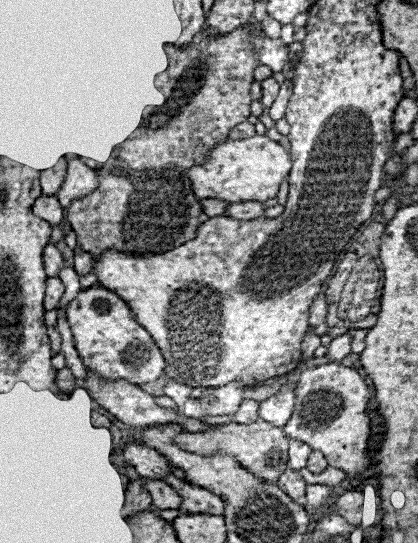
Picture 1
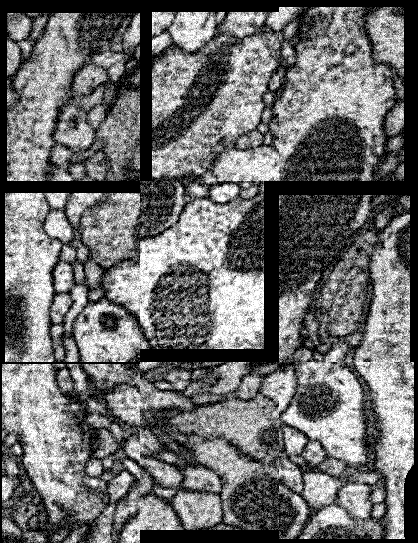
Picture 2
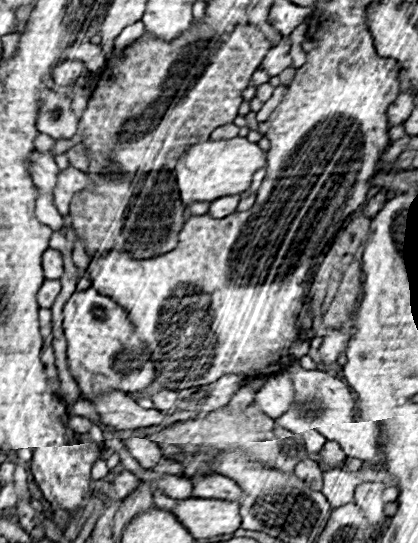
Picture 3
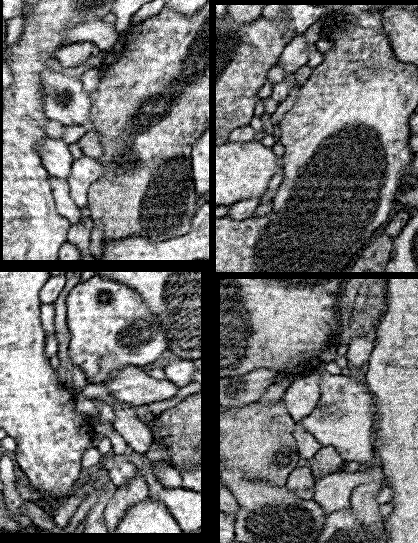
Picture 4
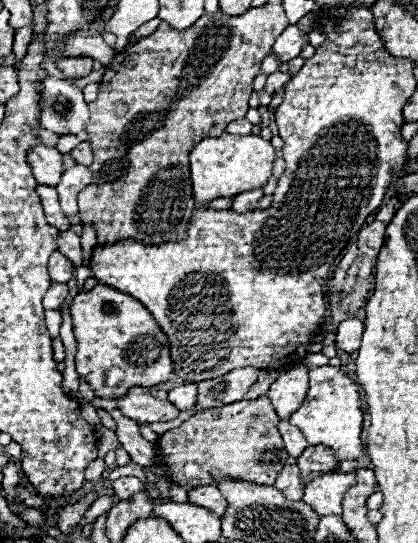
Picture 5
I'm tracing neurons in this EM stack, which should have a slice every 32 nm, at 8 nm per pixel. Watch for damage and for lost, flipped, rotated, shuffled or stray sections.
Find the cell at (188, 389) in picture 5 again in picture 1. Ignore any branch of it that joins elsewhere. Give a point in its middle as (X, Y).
(177, 392)

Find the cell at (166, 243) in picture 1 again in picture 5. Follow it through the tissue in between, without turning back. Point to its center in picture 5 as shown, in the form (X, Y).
(164, 95)

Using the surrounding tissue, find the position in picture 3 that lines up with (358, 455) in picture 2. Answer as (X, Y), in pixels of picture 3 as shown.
(373, 456)

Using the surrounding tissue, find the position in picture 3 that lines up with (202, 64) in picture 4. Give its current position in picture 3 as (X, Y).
(184, 84)

